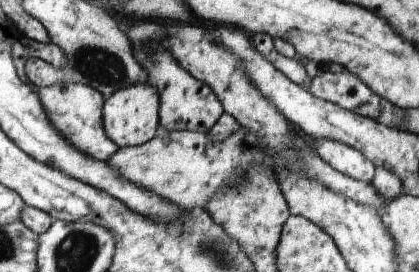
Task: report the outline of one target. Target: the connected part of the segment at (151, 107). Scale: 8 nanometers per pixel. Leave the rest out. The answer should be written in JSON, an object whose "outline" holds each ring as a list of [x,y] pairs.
{"outline":[[[149,82],[133,84],[123,90],[118,90],[109,98],[105,98],[105,108],[102,110],[103,130],[107,138],[118,147],[141,146],[151,140],[160,128],[159,122],[159,96]]]}

